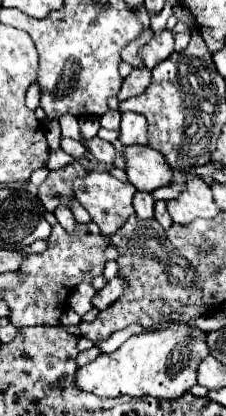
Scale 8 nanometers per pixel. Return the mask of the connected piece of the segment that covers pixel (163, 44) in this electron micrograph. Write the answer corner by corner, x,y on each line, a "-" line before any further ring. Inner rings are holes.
164,29
162,33
154,33
152,39
146,45
142,45
142,49
138,49
140,59
148,69
158,65
172,53
174,53
174,35
168,29

